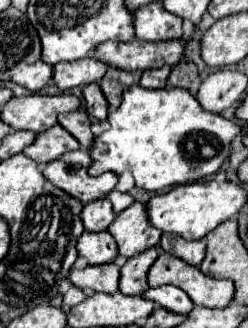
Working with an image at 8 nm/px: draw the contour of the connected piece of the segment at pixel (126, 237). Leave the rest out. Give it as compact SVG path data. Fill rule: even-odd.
M134 202L124 212L116 216L116 220L110 224L108 232L118 242L118 252L124 258L130 258L134 254L140 254L148 250L150 246L156 246L160 242L160 230L154 230L146 222L146 204Z

